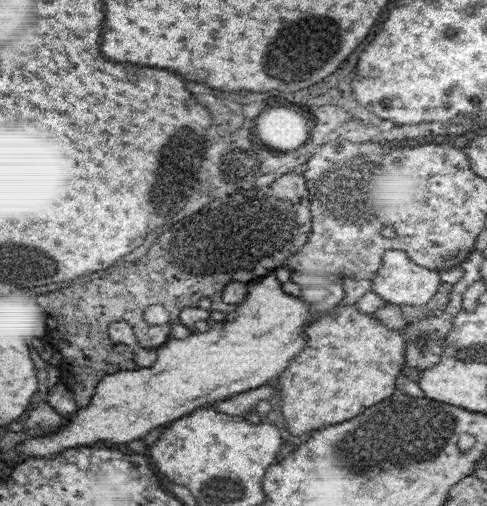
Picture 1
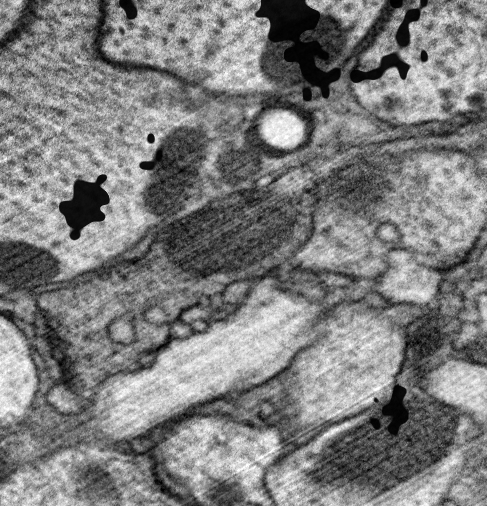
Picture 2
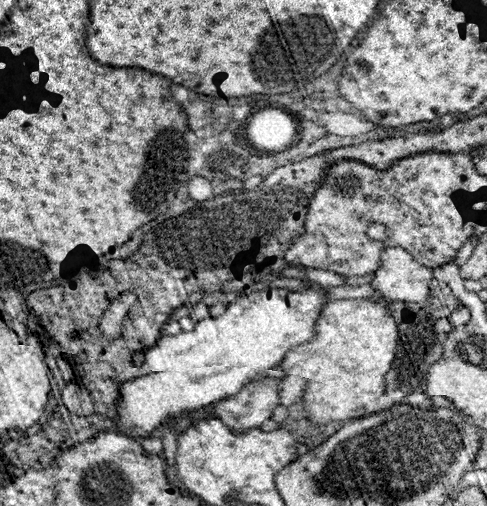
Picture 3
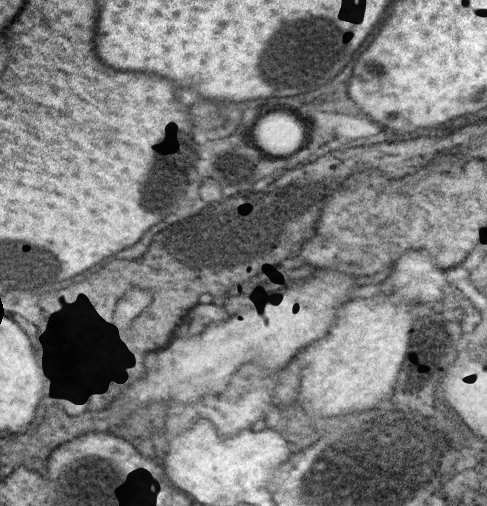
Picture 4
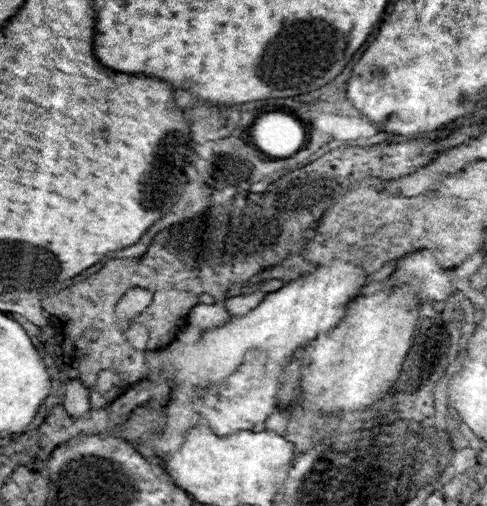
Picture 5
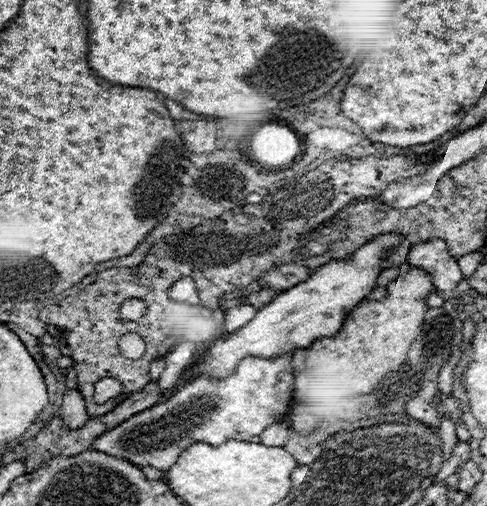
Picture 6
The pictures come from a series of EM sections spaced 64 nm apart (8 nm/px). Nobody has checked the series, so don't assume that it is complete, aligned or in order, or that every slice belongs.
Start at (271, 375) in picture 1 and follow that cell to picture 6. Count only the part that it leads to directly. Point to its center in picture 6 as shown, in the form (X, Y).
(315, 309)

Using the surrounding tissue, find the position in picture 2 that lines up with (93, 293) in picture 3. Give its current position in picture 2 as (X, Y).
(103, 294)

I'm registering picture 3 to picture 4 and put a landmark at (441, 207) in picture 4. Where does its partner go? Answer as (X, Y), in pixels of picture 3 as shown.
(431, 206)

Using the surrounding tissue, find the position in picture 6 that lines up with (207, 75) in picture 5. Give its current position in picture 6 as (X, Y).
(203, 85)

